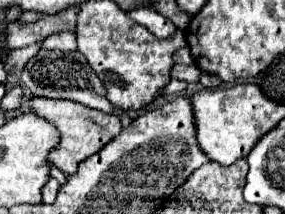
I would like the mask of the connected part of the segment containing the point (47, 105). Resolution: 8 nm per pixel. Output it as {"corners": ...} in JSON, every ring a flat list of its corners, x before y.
{"corners":[[30,97,28,103,30,103,30,109,34,115,44,117,48,123,58,127,60,141,58,141,56,149,52,149,52,153,48,153,48,159,52,165,56,165,62,173,68,173,68,175,76,171,80,161,94,155,96,151,100,151,108,141,112,141,122,131,120,119,116,115,106,115,106,113,100,113,98,109,90,109,90,107,84,107,84,105,68,101,68,99]]}

